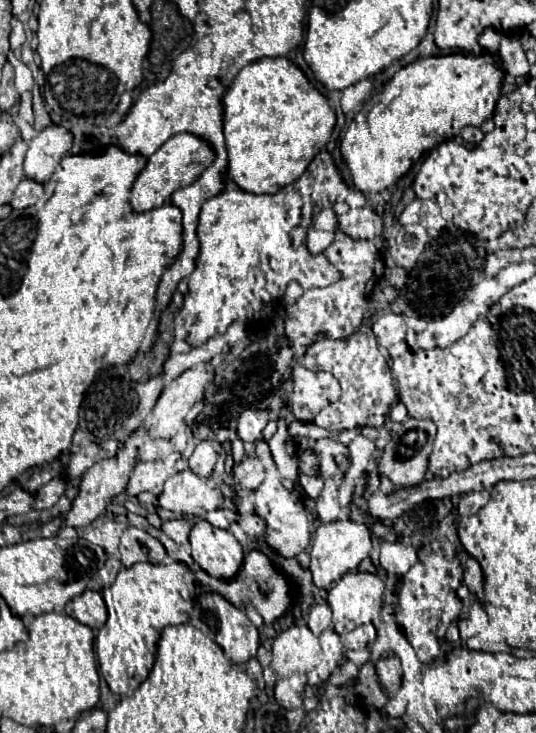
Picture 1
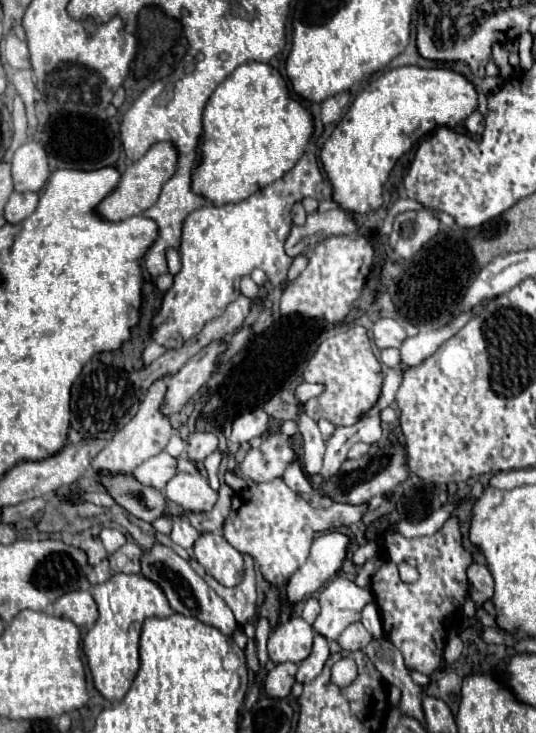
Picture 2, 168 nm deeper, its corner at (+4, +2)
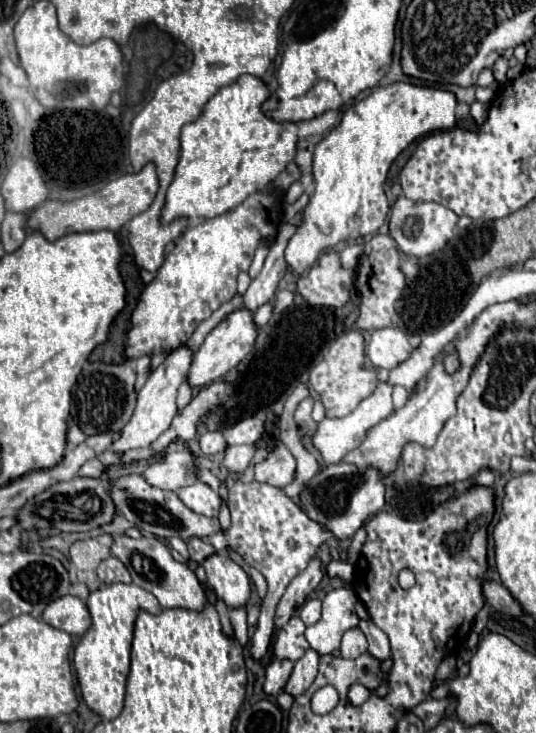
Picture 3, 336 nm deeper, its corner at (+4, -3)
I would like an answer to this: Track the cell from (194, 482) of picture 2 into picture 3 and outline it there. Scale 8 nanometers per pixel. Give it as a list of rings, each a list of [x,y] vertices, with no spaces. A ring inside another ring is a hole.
[[[197,481],[195,485],[183,487],[177,491],[179,499],[195,513],[205,517],[217,517],[221,509],[221,497],[209,485]]]

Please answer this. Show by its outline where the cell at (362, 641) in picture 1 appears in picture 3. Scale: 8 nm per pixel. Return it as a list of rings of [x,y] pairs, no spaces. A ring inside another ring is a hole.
[[[357,627],[349,629],[341,639],[341,657],[355,659],[365,651],[367,651],[367,639],[365,639],[363,631],[359,631]]]

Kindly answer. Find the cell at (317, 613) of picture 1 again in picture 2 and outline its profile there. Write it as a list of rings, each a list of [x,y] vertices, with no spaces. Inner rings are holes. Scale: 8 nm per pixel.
[[[307,598],[305,606],[303,606],[301,618],[303,618],[307,624],[313,624],[317,616],[319,616],[319,602],[317,602],[317,598]]]

